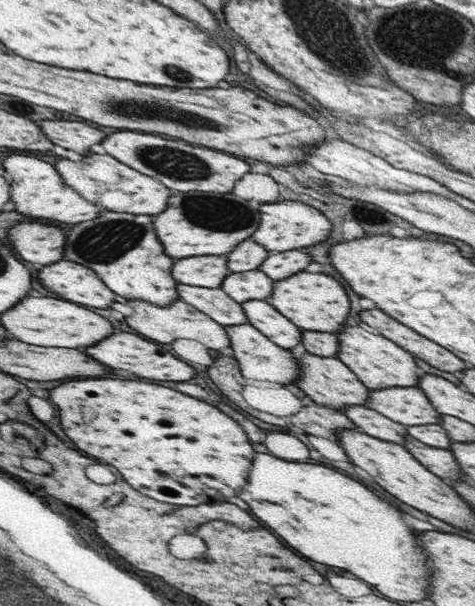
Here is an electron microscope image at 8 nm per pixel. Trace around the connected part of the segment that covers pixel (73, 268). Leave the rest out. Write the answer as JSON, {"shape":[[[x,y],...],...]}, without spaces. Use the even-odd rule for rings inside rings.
{"shape":[[[62,260],[62,264],[44,266],[38,272],[38,280],[44,288],[58,294],[64,300],[86,304],[92,308],[110,308],[116,302],[116,294],[102,284],[102,280],[82,264]]]}

